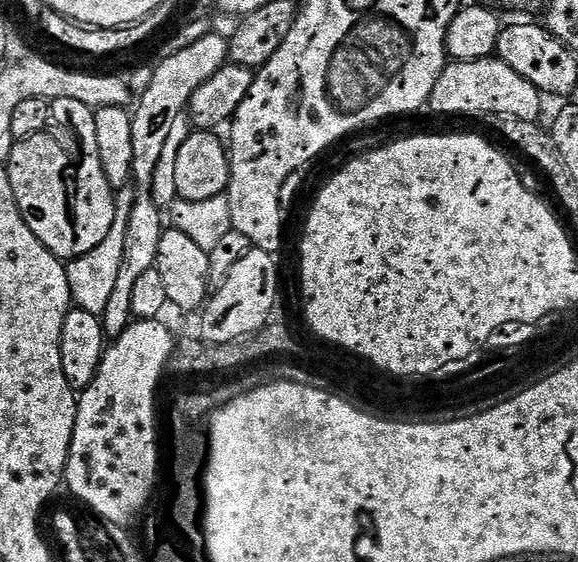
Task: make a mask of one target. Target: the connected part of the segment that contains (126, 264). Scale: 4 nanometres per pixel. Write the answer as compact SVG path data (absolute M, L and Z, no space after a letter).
M213 30L205 38L193 42L193 46L185 46L185 50L177 50L177 54L166 54L162 59L163 61L156 68L152 67L150 69L151 80L149 83L142 85L141 91L143 93L140 96L138 93L137 103L131 112L131 121L133 122L133 170L131 171L131 180L133 184L136 184L134 187L138 191L135 192L135 204L129 214L129 226L125 226L125 254L121 254L121 270L117 270L117 286L113 286L113 298L109 302L109 306L105 306L101 317L103 331L111 338L121 335L126 330L127 325L132 323L133 286L140 280L141 274L145 274L145 270L155 266L157 254L161 250L161 238L165 231L163 212L159 209L158 202L147 193L151 187L154 189L157 184L155 171L157 170L157 162L161 162L161 149L169 138L169 130L173 127L173 122L177 122L177 118L188 111L191 96L197 90L197 86L205 86L205 82L209 82L209 78L213 78L213 74L217 74L217 70L221 70L229 62L229 40L226 35L218 36L218 31Z

